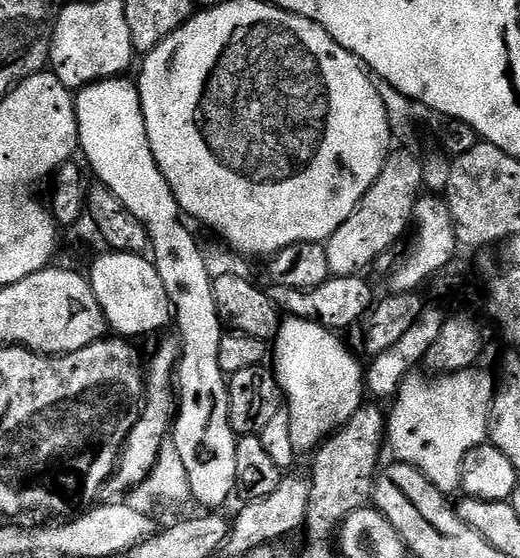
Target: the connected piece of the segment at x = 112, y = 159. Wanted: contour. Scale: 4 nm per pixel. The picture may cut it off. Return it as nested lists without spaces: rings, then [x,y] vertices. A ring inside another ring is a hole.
[[[111,77],[107,81],[97,81],[94,85],[87,85],[84,89],[76,94],[75,104],[77,107],[77,139],[79,142],[80,152],[85,152],[85,157],[89,160],[89,165],[93,168],[93,173],[97,176],[96,180],[109,189],[119,199],[119,203],[127,211],[131,211],[131,215],[135,215],[135,219],[139,219],[139,223],[145,228],[145,234],[149,236],[149,249],[151,250],[151,260],[159,279],[163,283],[163,291],[165,298],[169,301],[171,306],[171,317],[175,322],[177,321],[177,333],[181,336],[181,358],[178,356],[175,361],[175,416],[171,421],[171,444],[179,453],[180,459],[183,461],[183,468],[186,471],[186,479],[189,484],[190,498],[195,502],[198,501],[201,505],[206,505],[204,508],[209,511],[216,510],[217,505],[221,505],[230,496],[235,493],[235,447],[237,446],[237,437],[233,432],[233,428],[229,426],[229,399],[227,396],[227,374],[218,367],[216,363],[217,347],[221,342],[223,336],[223,322],[217,315],[217,304],[213,298],[213,282],[214,278],[209,277],[209,265],[205,262],[205,257],[201,254],[201,249],[197,246],[197,241],[193,238],[191,230],[185,226],[186,218],[183,216],[181,205],[175,199],[173,192],[170,191],[169,184],[162,176],[156,163],[153,159],[153,152],[150,151],[149,140],[145,131],[145,120],[141,111],[141,100],[137,94],[136,84],[132,80],[122,79],[121,77]]]

